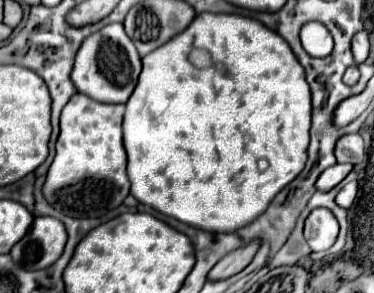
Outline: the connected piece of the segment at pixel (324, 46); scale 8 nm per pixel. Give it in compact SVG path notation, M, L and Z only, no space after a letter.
M307 23L301 29L303 49L309 51L311 57L327 57L333 51L333 37L321 23Z

